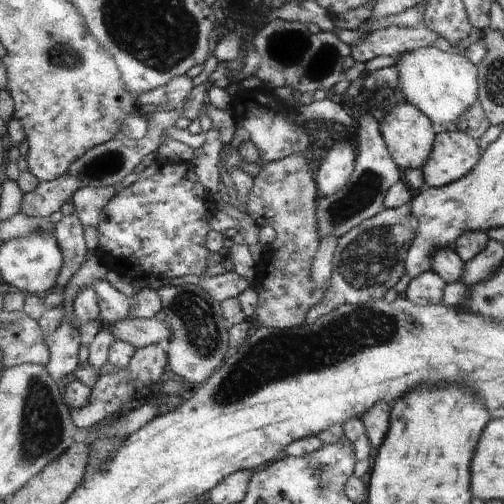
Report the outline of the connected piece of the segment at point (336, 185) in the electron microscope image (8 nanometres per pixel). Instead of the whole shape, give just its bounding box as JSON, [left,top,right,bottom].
[316,141,358,196]

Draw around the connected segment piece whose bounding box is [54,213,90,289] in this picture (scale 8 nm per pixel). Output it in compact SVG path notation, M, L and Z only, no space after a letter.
M77 213L66 215L55 225L55 240L63 251L63 268L57 277L59 289L71 282L71 278L79 272L83 262L87 260L90 248L86 241L83 223Z

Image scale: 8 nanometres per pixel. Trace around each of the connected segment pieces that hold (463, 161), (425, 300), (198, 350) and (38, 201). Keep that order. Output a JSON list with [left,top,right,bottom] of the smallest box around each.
[[422,131,483,187],[405,269,448,306],[156,283,233,387],[20,173,80,219]]

